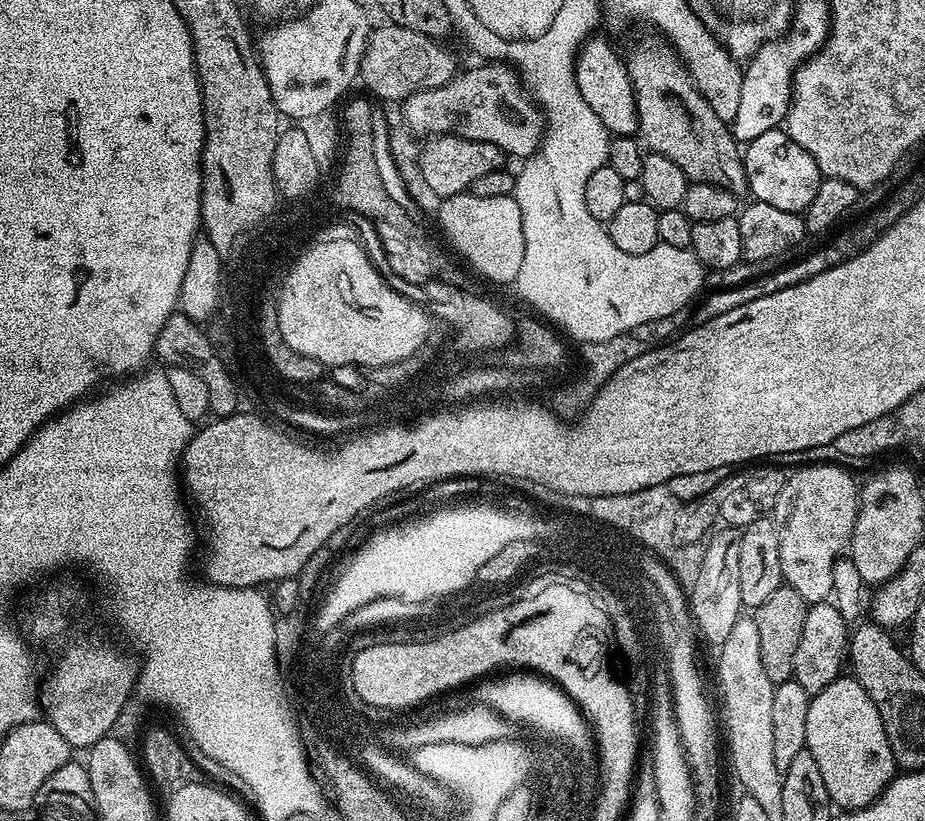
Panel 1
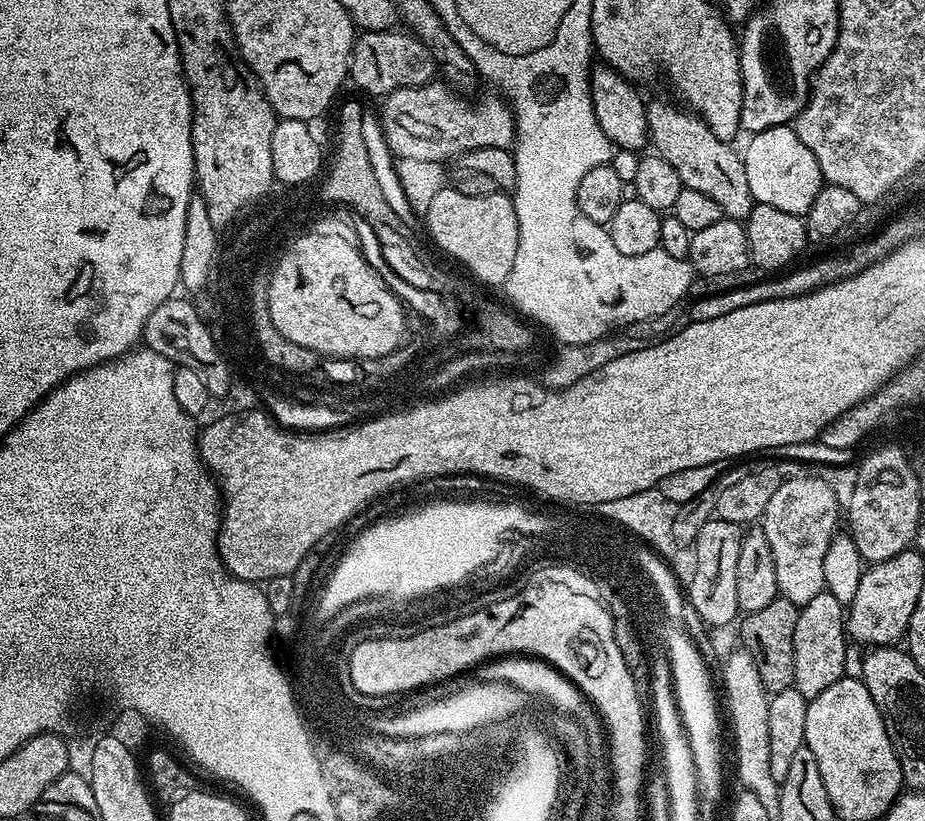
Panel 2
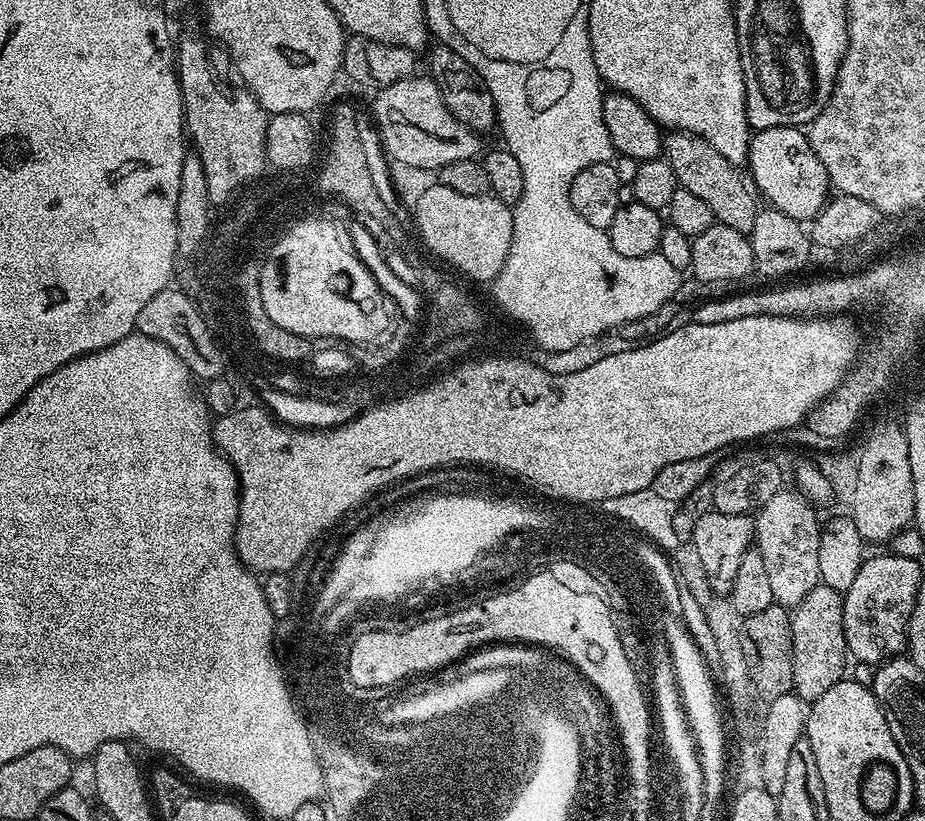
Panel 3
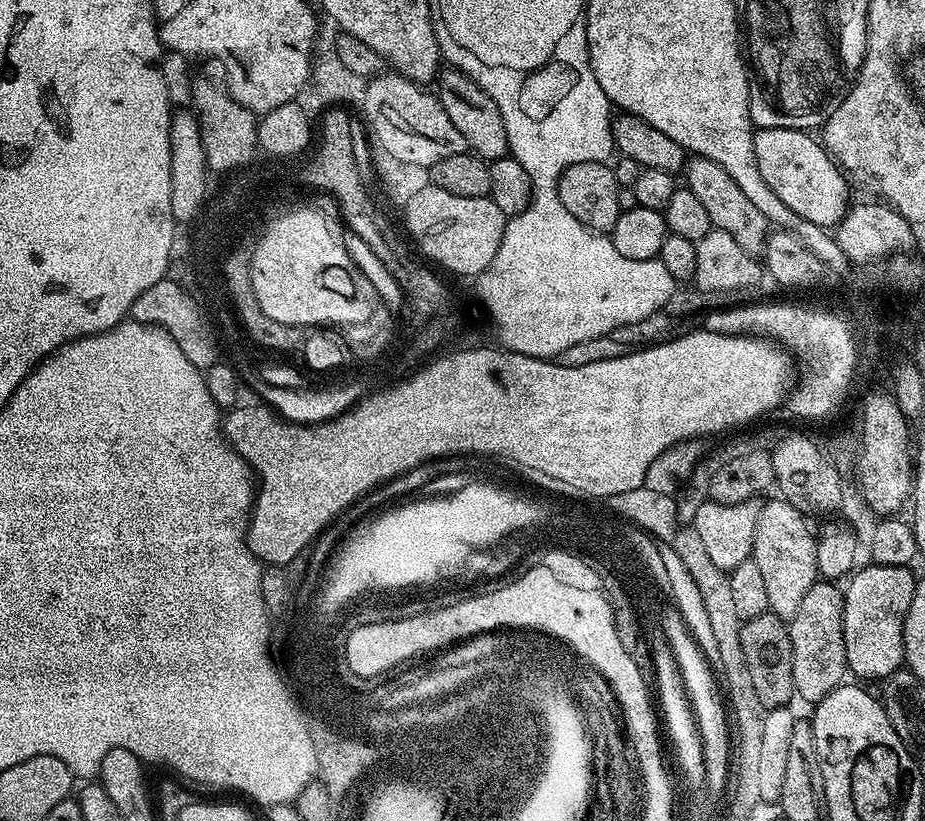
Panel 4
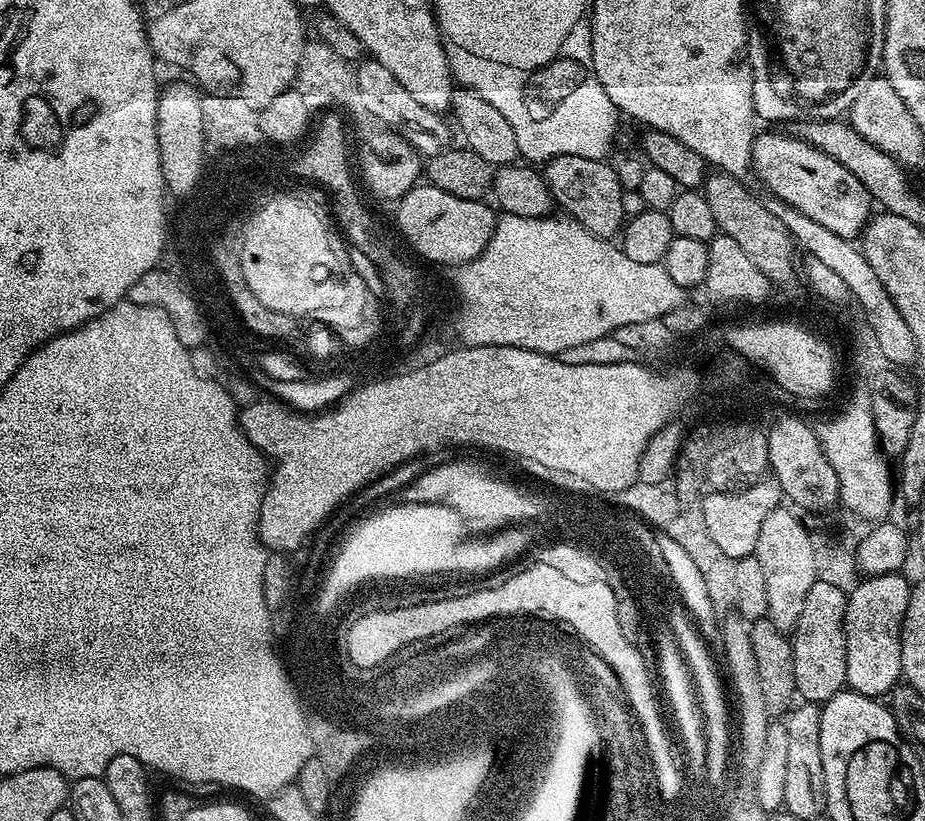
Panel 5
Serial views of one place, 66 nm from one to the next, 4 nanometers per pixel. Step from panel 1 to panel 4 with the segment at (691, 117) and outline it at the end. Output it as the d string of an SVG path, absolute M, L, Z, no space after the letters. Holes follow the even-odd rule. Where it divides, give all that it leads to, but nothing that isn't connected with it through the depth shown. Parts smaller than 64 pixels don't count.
M693 155L687 161L687 176L686 187L702 201L702 206L706 206L706 214L710 214L713 229L727 232L742 249L755 258L759 257L764 251L764 241L770 231L770 225L768 219L758 210L758 206L754 206L754 202L750 202L746 194L742 194L738 182L734 182L734 178L730 178L730 174L726 174L726 170L718 166L718 162L705 156Z

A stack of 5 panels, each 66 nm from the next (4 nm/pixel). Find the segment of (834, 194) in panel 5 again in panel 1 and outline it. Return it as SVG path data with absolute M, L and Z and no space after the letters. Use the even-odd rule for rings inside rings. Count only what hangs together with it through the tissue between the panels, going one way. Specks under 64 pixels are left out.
M771 128L766 130L766 134L758 134L758 138L747 141L742 159L752 200L778 206L778 210L798 213L803 213L810 202L814 202L814 194L818 194L822 179L820 167L814 162L812 155L788 137L787 131Z

